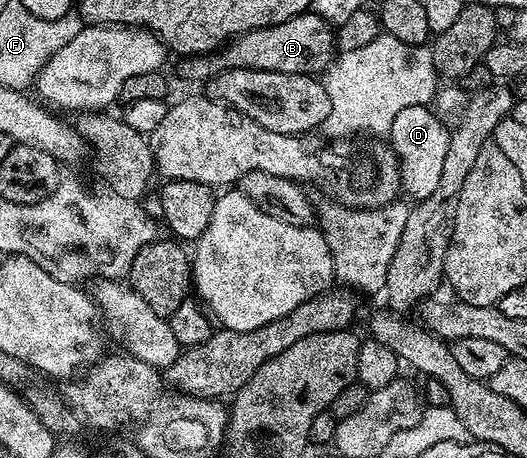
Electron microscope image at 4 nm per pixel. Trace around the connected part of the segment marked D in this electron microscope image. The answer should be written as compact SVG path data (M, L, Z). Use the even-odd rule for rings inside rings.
M414 104L401 110L391 124L388 142L400 160L401 190L408 193L411 200L429 198L438 187L451 137L449 128L441 121L443 120L428 105Z

